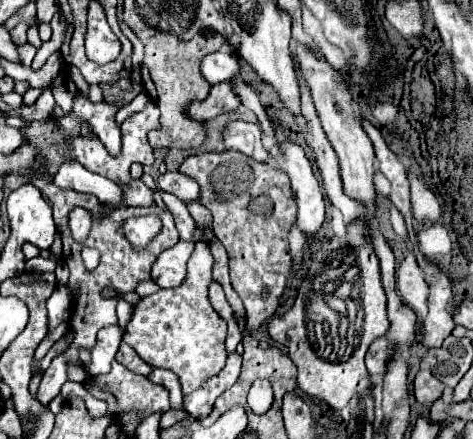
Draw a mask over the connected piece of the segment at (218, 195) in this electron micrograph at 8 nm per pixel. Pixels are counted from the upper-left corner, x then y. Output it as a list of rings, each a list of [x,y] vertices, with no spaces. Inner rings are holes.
[[[233,149],[191,155],[179,165],[179,173],[199,183],[201,203],[213,213],[215,237],[229,255],[231,285],[245,305],[245,331],[251,335],[275,313],[275,303],[285,289],[285,275],[291,267],[287,237],[291,225],[297,221],[297,203],[289,189],[289,177],[285,177],[285,171],[273,169],[267,163],[257,163]],[[265,285],[271,287],[271,297],[267,301],[261,299],[261,289]]]

